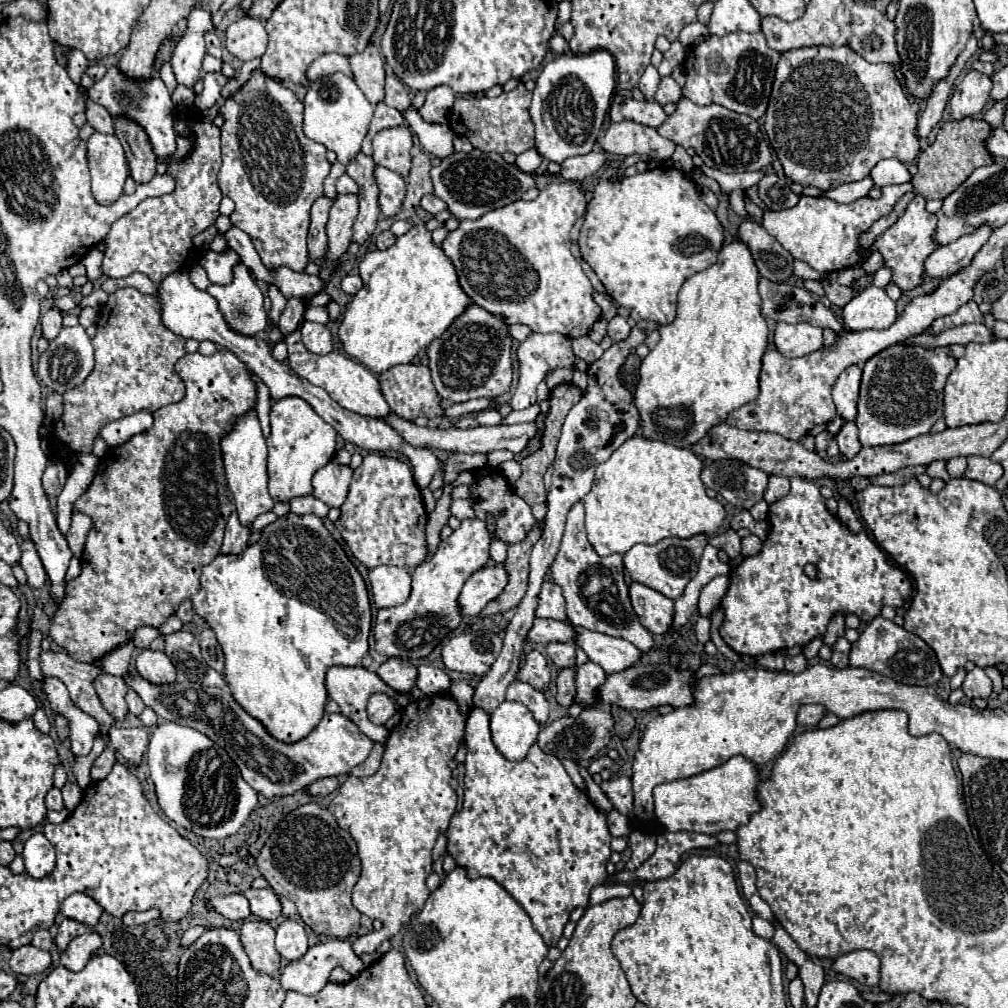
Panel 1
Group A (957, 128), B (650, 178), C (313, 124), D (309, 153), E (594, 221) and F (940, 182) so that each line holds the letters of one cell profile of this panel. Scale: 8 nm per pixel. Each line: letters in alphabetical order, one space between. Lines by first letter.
A F
B E
C
D

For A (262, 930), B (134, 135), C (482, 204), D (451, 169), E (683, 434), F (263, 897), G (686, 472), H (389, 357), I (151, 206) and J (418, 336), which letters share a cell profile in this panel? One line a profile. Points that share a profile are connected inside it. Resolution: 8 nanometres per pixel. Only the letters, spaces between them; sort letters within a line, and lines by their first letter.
A
B
C D
E
F
G
H J
I

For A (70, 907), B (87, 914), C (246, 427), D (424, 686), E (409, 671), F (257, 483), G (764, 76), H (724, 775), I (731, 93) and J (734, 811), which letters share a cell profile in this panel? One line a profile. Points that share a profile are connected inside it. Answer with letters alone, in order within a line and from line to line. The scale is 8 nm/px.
A B
C F
D
E
G I
H J

